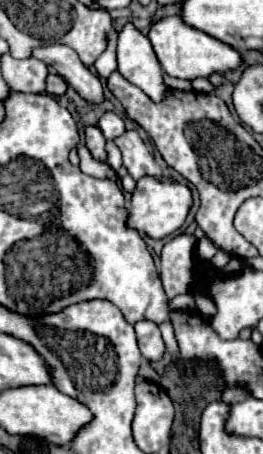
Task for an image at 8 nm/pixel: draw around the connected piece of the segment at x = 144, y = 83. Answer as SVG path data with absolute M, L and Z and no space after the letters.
M131 23L119 33L117 65L117 71L129 83L137 85L151 101L159 103L165 97L167 85L163 83L163 69L159 67L151 41Z

